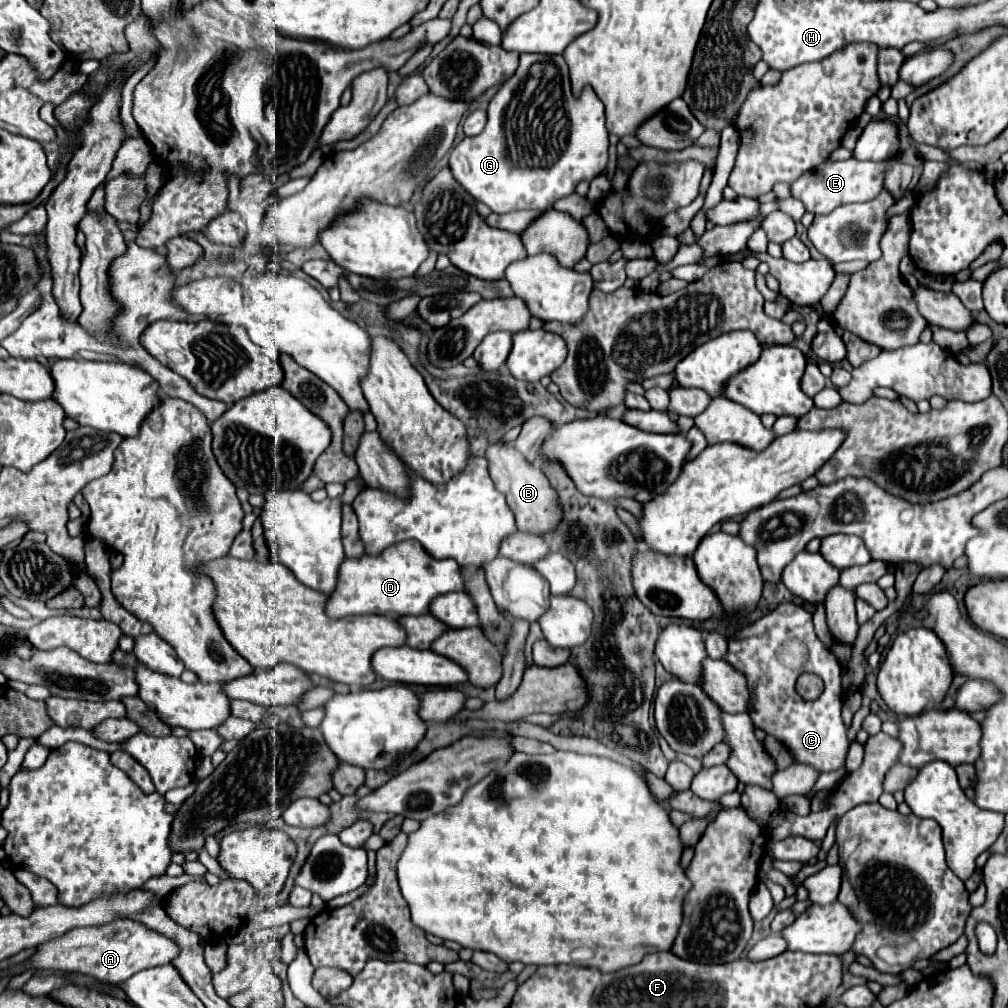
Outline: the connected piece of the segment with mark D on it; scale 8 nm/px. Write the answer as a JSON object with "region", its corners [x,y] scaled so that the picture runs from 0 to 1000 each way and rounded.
{"region":[[[403,537],[383,543],[379,551],[361,549],[355,555],[343,555],[335,564],[335,582],[323,594],[323,610],[327,614],[363,608],[389,608],[391,612],[423,610],[427,596],[446,586],[460,586],[456,561],[450,555],[427,555],[415,539]]]}

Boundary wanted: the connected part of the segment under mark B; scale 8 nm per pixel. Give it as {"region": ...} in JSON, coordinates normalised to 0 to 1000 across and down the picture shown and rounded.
{"region":[[[496,438],[482,445],[482,457],[490,481],[500,489],[506,505],[510,507],[514,527],[526,527],[528,531],[540,533],[550,527],[550,521],[554,523],[554,519],[558,517],[558,503],[554,503],[554,491],[550,491],[550,483],[546,483],[546,477],[536,467],[536,463],[522,459],[522,455],[518,455],[518,451],[510,447],[508,439],[502,441]]]}

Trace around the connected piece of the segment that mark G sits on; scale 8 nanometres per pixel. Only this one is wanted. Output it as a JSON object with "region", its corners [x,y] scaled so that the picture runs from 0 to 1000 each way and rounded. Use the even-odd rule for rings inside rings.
{"region":[[[518,53],[516,55],[516,64],[512,68],[512,72],[502,78],[502,82],[494,88],[494,92],[490,94],[490,98],[484,104],[484,122],[480,126],[480,130],[472,136],[460,136],[446,152],[446,168],[450,172],[450,178],[472,197],[482,201],[490,211],[506,211],[506,209],[516,209],[516,207],[546,207],[554,197],[567,193],[571,184],[575,180],[587,180],[591,174],[595,174],[603,162],[603,130],[599,124],[599,104],[597,100],[591,96],[591,92],[581,86],[577,90],[577,96],[571,98],[567,94],[565,88],[565,76],[563,76],[563,64],[560,61],[558,55],[532,55],[532,53]]]}

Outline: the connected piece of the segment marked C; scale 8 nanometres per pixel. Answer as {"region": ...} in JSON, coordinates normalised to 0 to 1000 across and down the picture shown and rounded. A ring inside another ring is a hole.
{"region":[[[774,598],[768,606],[740,622],[740,632],[724,632],[720,656],[732,666],[736,666],[742,674],[742,684],[746,691],[744,711],[748,719],[758,723],[762,729],[772,731],[788,747],[790,757],[808,759],[813,767],[837,761],[843,737],[833,711],[835,662],[831,654],[825,650],[825,646],[821,646],[810,632],[806,622],[806,610],[800,604],[796,604],[790,598]],[[780,634],[794,634],[804,644],[804,654],[794,666],[784,666],[770,652],[770,644]],[[798,666],[808,668],[817,676],[817,686],[813,693],[800,695],[790,688],[790,674]]]}

